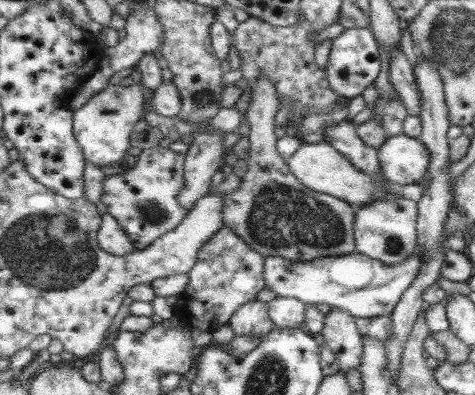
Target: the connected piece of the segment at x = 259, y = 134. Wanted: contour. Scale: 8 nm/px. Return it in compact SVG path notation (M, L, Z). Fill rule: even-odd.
M265 76L252 86L246 113L249 121L247 171L236 192L224 194L226 225L261 256L283 256L293 261L325 259L356 252L354 221L357 208L323 192L301 184L289 171L277 150L275 115L279 108L278 90Z

